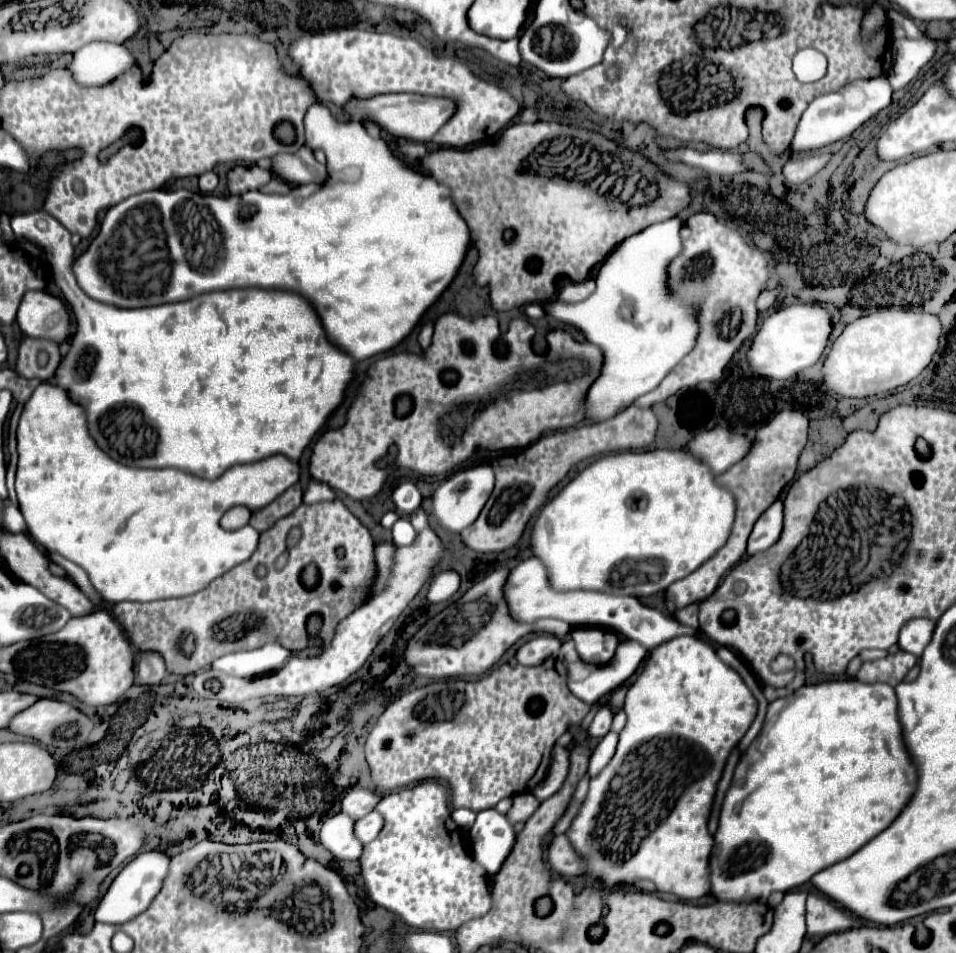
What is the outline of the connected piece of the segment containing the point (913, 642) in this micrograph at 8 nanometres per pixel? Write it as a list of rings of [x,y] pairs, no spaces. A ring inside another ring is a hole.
[[[915,617],[903,625],[897,645],[915,657],[921,657],[923,649],[929,645],[929,641],[933,637],[933,629],[935,629],[933,619]]]

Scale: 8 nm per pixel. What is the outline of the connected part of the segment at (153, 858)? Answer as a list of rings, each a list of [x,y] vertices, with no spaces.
[[[147,851],[147,853],[139,853],[135,855],[121,871],[119,875],[113,879],[113,883],[109,885],[107,893],[101,897],[97,911],[95,911],[95,921],[101,923],[125,923],[129,919],[133,919],[135,915],[139,915],[141,911],[145,911],[149,907],[149,903],[153,901],[153,897],[159,893],[161,883],[167,875],[169,869],[169,857],[165,853],[159,851]]]

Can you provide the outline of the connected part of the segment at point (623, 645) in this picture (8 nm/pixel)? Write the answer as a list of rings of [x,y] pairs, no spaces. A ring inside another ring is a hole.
[[[635,639],[621,641],[609,663],[593,667],[585,679],[569,679],[571,693],[589,705],[596,703],[615,687],[621,687],[635,673],[645,653],[647,649],[641,643],[635,643]]]

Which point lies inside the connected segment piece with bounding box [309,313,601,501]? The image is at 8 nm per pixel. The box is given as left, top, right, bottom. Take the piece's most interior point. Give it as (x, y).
(461, 394)

